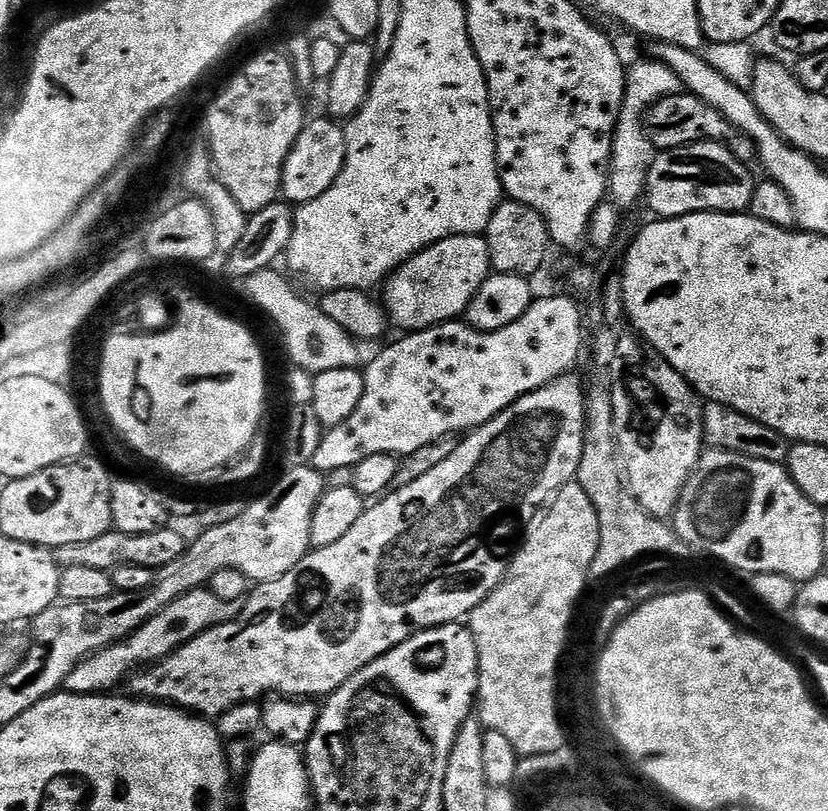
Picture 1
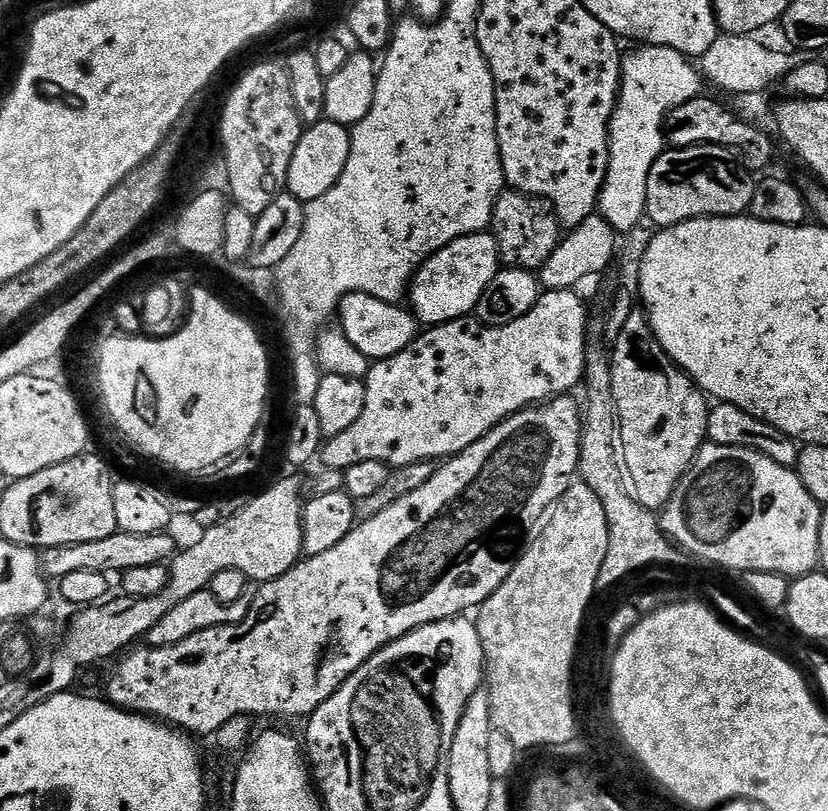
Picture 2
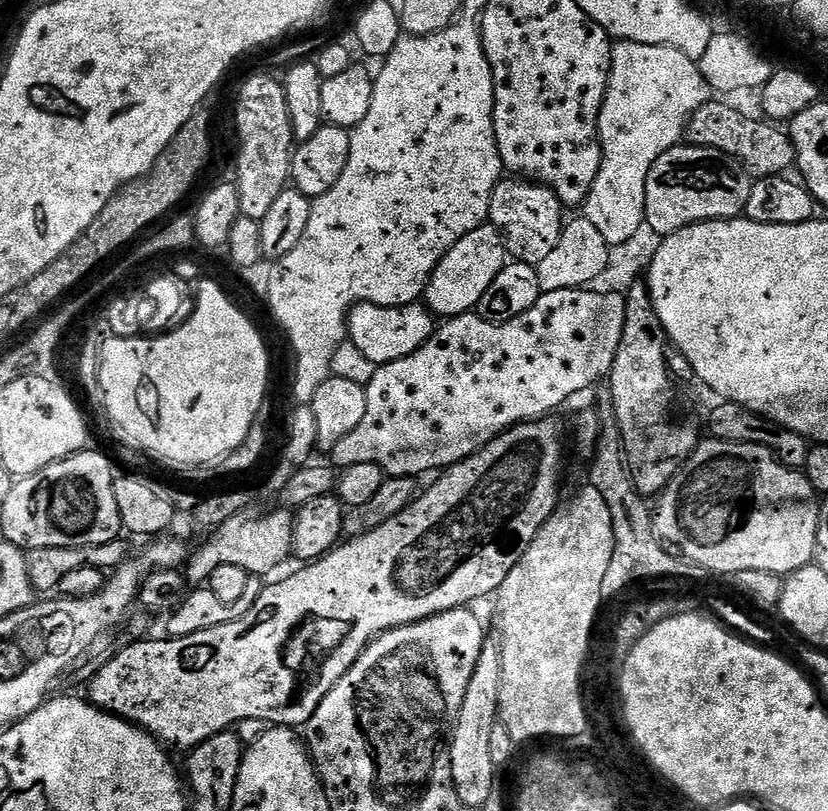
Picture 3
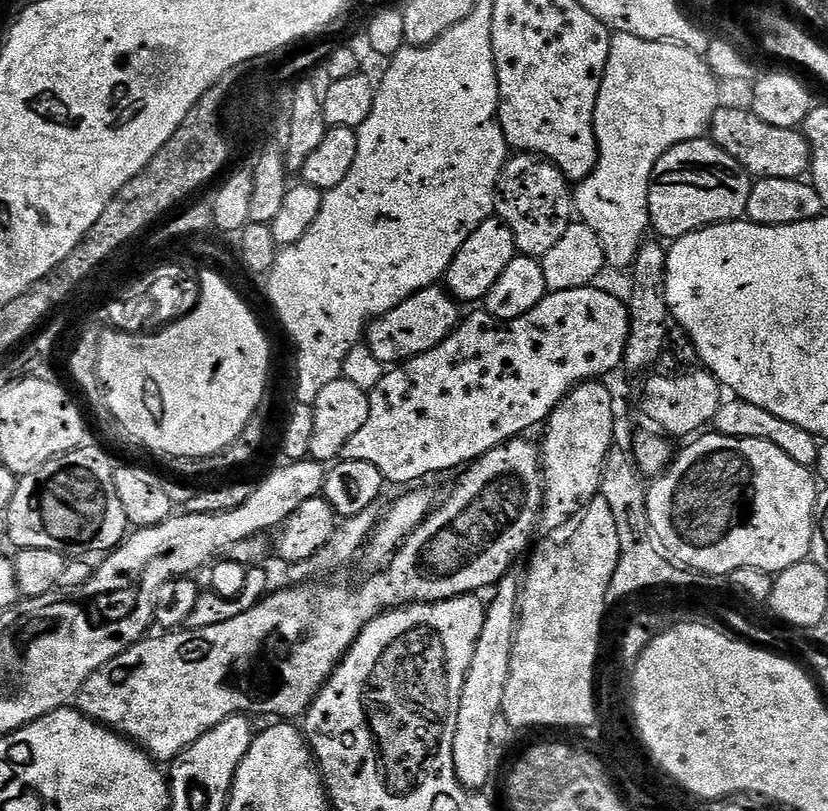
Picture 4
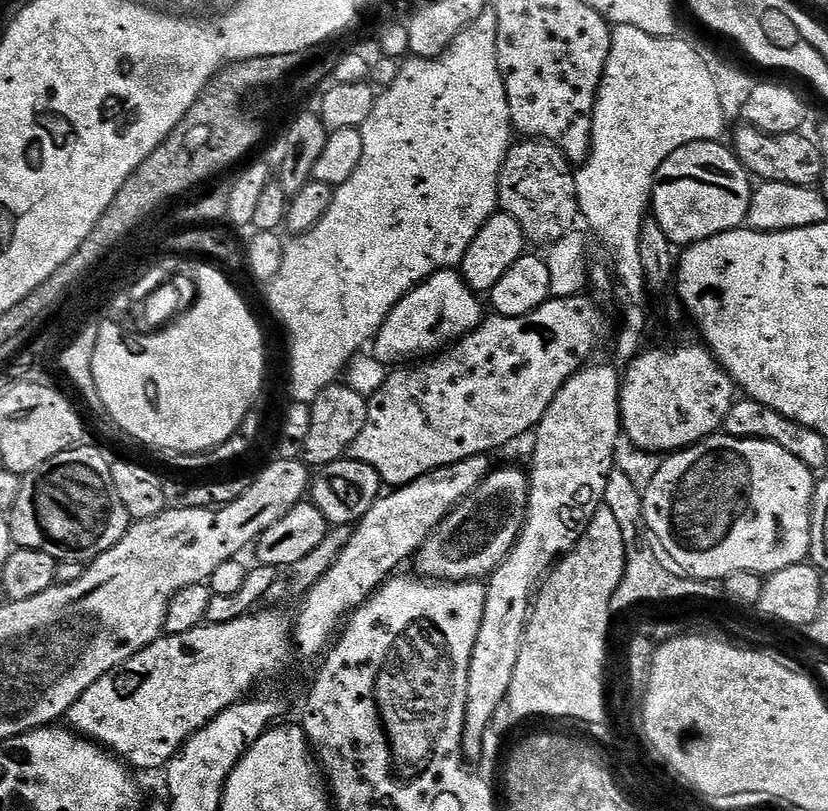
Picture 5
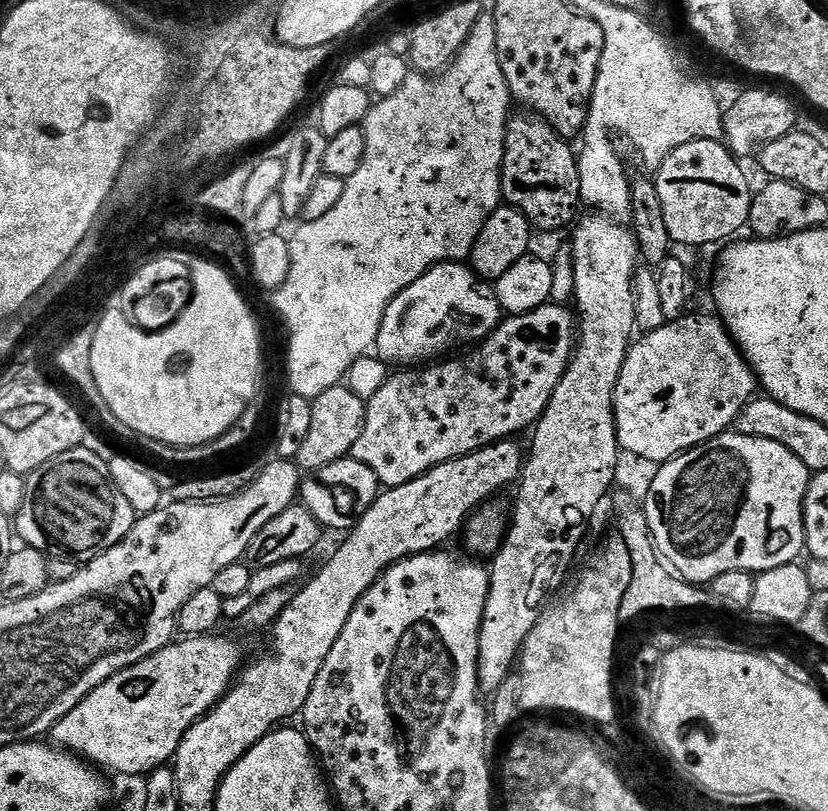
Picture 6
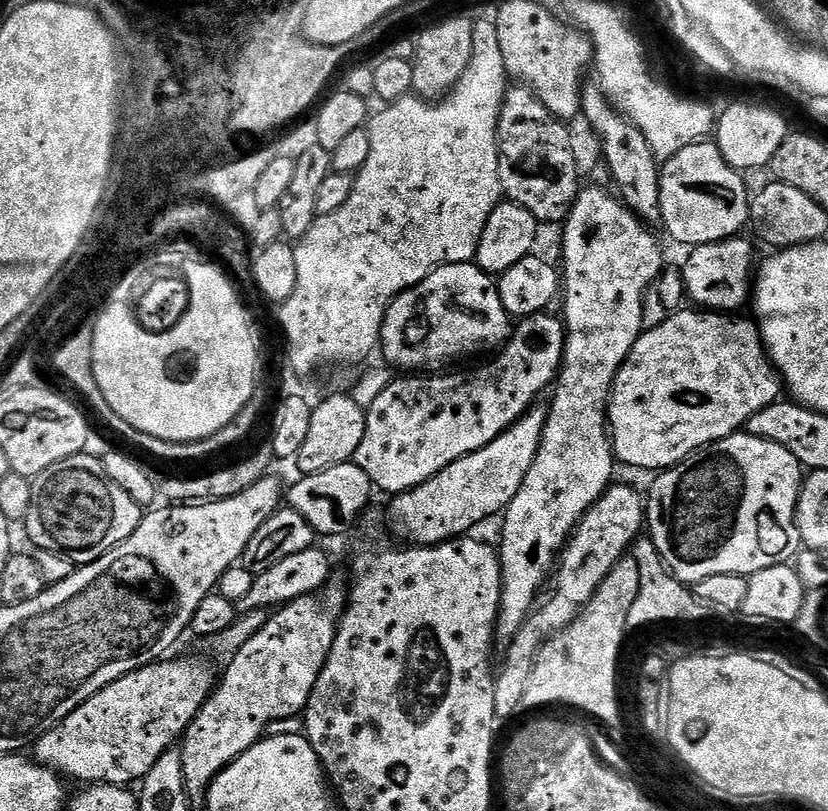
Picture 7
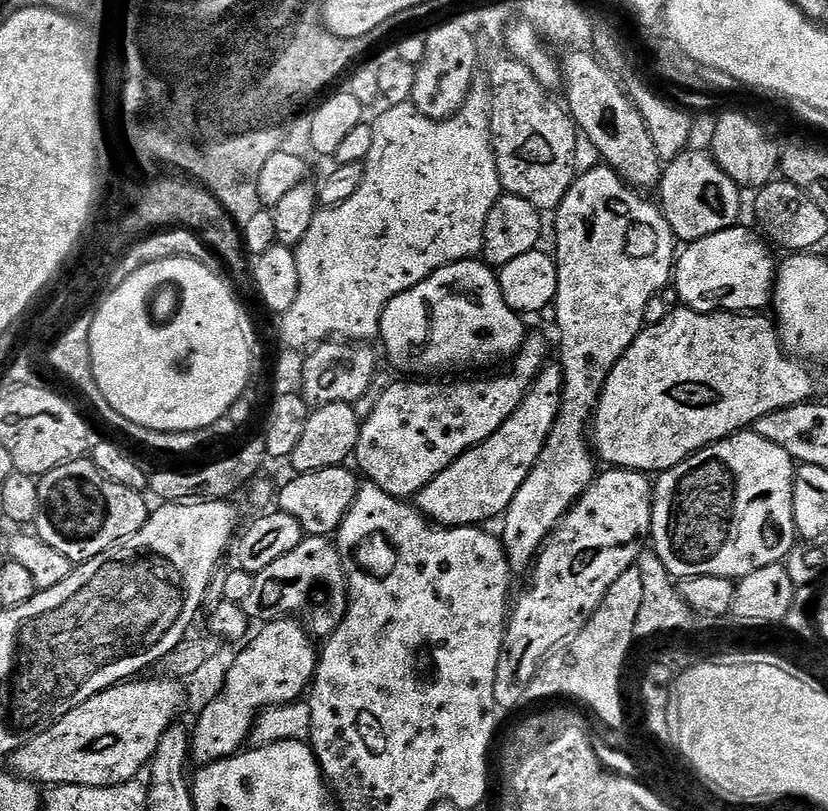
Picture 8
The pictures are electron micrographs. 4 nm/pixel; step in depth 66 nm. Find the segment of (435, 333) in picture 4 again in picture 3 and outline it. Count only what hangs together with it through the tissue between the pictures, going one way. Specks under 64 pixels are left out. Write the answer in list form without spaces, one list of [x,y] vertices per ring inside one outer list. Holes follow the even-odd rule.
[[[420,302],[397,308],[356,304],[348,317],[348,340],[354,346],[358,346],[358,350],[362,350],[366,358],[370,358],[370,362],[379,366],[398,362],[398,358],[414,354],[418,346],[422,346],[432,337],[437,327],[432,313]]]

